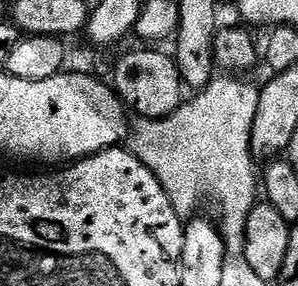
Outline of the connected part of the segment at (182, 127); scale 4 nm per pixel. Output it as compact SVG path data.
M246 78L222 79L226 80L211 80L208 87L195 95L198 96L195 100L187 99L179 104L170 116L161 116L158 120L135 119L128 132L128 148L136 158L140 158L140 162L144 162L144 166L148 166L148 170L152 170L152 174L156 174L178 216L193 217L197 213L194 211L205 200L211 200L222 215L220 231L225 247L238 250L246 236L248 214L252 214L260 196L260 172L254 169L256 157L250 151L252 122L256 118L256 106L260 106L260 91L257 87L253 88Z

